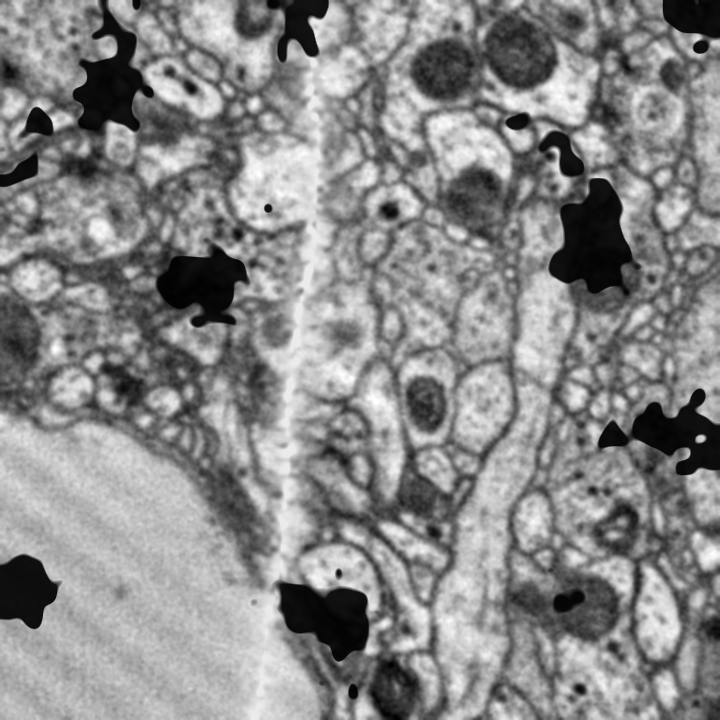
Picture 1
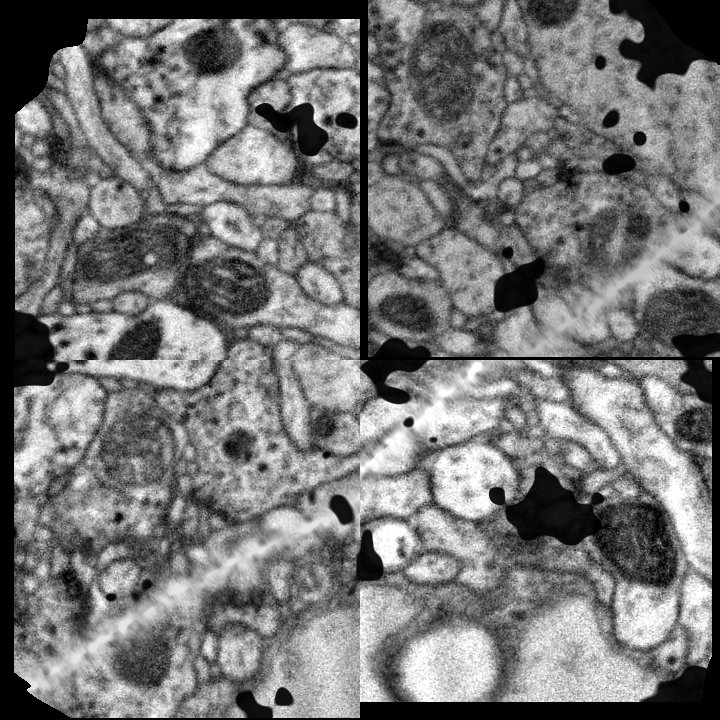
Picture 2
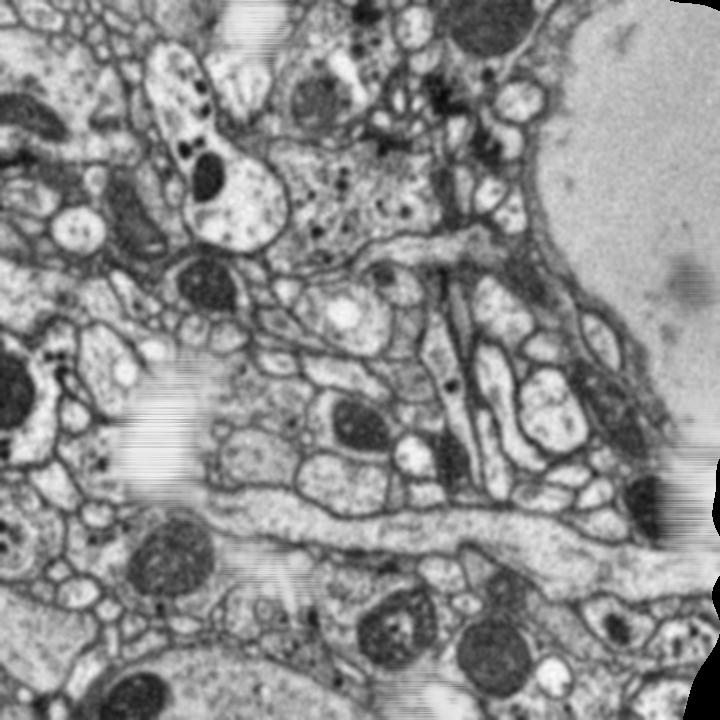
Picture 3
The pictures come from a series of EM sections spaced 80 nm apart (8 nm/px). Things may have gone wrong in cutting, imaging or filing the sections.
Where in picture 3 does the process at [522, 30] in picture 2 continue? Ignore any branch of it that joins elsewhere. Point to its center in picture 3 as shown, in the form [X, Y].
[153, 640]

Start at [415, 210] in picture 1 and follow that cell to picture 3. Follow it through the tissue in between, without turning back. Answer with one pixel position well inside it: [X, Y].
[195, 331]

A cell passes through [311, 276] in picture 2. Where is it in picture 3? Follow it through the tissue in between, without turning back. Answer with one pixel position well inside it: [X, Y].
[281, 363]

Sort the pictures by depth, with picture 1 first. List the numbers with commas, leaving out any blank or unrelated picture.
1, 3, 2

